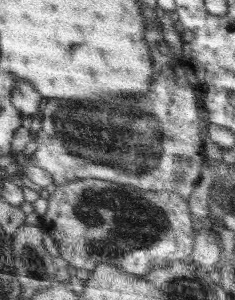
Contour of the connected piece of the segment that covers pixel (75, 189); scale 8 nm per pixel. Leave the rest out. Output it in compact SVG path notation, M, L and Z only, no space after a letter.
M94 178L79 179L73 182L68 182L63 185L57 185L54 193L49 196L47 211L40 218L39 226L43 228L43 231L49 233L59 246L61 257L69 263L70 270L74 269L86 269L88 272L93 271L93 268L97 263L108 263L114 265L131 275L144 277L144 275L151 271L154 267L163 267L168 263L184 260L191 255L194 248L196 232L193 229L193 221L191 220L191 213L188 207L188 202L184 200L180 195L176 193L169 193L168 191L145 191L137 189L135 186L121 187L121 184L116 182L99 180Z

